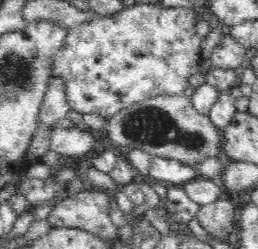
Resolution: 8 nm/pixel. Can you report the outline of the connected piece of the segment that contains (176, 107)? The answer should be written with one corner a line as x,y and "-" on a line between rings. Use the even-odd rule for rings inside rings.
189,92
150,96
123,107
108,119
108,144
129,146
153,156
177,159
199,168
209,157
221,155
222,133
192,105

